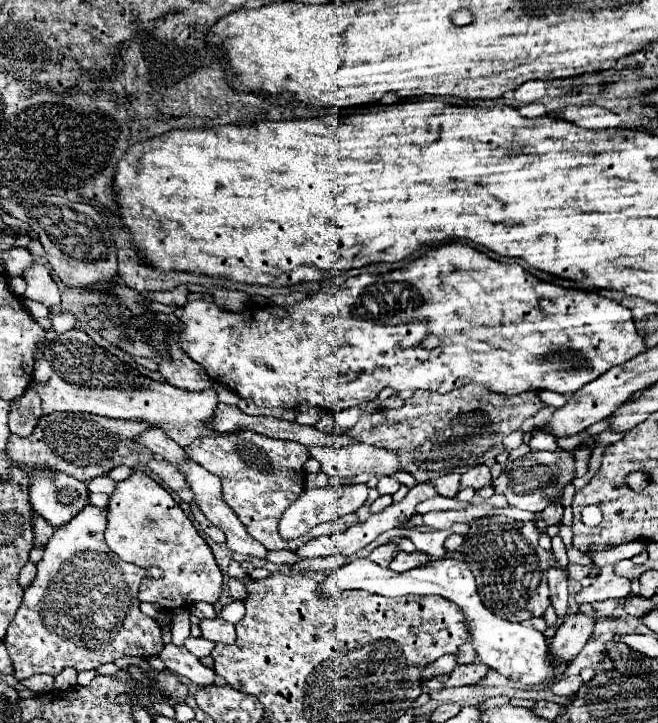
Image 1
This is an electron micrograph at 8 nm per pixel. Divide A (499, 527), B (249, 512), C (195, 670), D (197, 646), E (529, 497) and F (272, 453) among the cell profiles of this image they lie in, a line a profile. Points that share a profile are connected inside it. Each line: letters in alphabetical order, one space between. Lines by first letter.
A
B F
C
D
E

